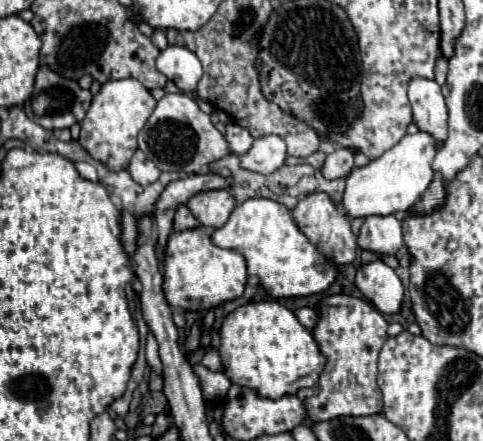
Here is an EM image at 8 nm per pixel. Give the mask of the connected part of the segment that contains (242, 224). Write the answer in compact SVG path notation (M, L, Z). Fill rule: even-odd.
M249 198L237 204L229 220L211 234L211 240L219 248L231 248L243 254L247 274L257 276L259 284L275 300L321 294L337 278L337 268L305 238L291 212L269 198Z

